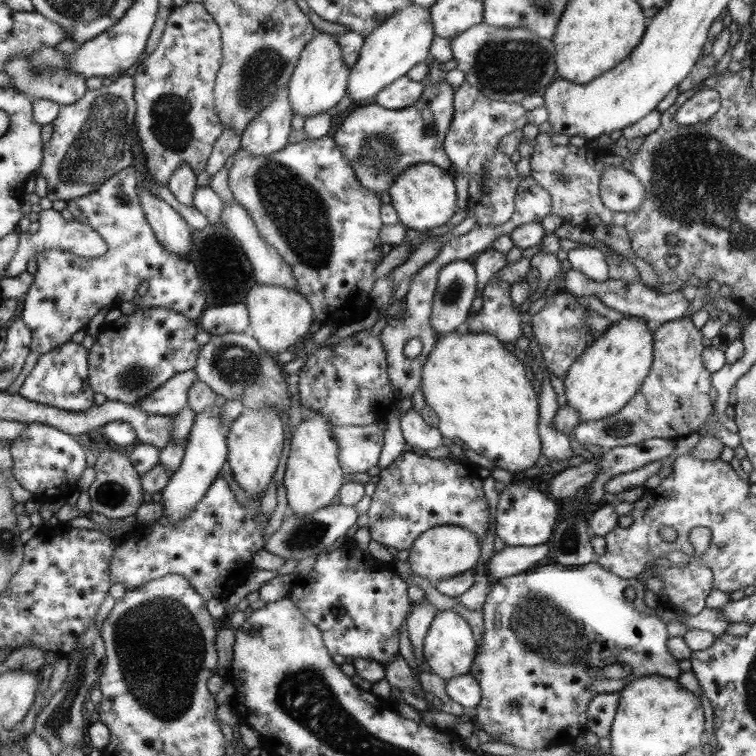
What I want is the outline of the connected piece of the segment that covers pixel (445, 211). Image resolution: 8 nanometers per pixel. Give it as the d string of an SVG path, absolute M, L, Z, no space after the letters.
M430 163L415 164L404 171L389 188L391 205L398 213L400 223L418 233L444 226L458 208L456 186L450 171Z

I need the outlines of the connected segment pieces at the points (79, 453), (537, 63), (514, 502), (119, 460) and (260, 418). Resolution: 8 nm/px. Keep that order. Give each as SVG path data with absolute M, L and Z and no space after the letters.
M29 423L10 443L13 476L33 496L50 494L55 499L65 499L70 492L78 489L78 480L87 466L86 451L80 438L45 424Z
M482 22L450 42L456 68L464 72L465 82L477 86L494 100L520 103L533 94L544 97L550 84L560 78L554 62L556 46L524 27L505 29Z
M516 481L505 486L500 493L497 504L495 534L500 536L505 546L533 547L548 542L546 538L552 536L556 516L558 516L558 504L544 496L538 488L528 486L516 486Z
M118 449L105 451L99 454L94 469L96 472L95 481L87 490L92 511L103 514L109 519L124 519L136 515L138 507L143 501L143 489L140 483L140 474L132 466L129 457L121 454Z
M276 408L245 410L228 432L228 461L233 479L251 499L262 498L278 468L278 458L284 448L284 426Z

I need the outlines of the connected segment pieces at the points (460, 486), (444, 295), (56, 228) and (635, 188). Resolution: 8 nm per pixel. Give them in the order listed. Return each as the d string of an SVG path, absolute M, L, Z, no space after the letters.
M404 451L394 463L378 475L375 493L367 512L371 539L384 547L409 550L431 528L458 525L473 532L480 544L490 528L490 506L482 492L482 480L470 470L470 464L456 464L450 458L433 459Z
M456 260L438 274L430 321L437 334L461 330L477 295L477 275L470 261Z
M42 209L39 212L39 230L36 233L26 233L20 231L20 240L18 240L18 251L12 258L6 277L14 278L27 271L28 261L32 256L38 255L38 252L48 251L48 249L60 249L68 253L74 253L84 259L98 259L108 251L106 242L91 228L86 222L80 220L67 221L60 211L55 209Z
M610 164L602 171L599 195L606 208L626 213L638 210L648 193L632 172Z

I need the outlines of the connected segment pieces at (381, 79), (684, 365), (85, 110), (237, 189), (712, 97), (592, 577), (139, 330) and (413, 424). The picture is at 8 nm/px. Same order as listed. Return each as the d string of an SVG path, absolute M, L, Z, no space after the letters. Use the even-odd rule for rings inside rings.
M412 2L404 10L391 16L377 31L365 38L360 58L350 67L348 90L351 102L359 106L366 105L370 98L380 94L401 77L407 76L417 64L430 59L430 45L436 35L437 28L429 9L421 5Z
M684 318L672 320L661 324L654 330L654 364L649 377L642 384L641 390L630 400L625 408L612 416L607 416L602 420L587 420L580 422L575 428L576 442L580 446L596 444L604 449L616 446L630 446L638 444L642 440L651 438L665 438L671 441L678 441L680 437L690 436L698 432L698 428L703 426L704 420L712 412L712 402L708 396L710 390L710 372L706 369L704 354L710 344L706 344L705 333L701 328L697 328L692 320Z
M133 71L115 77L114 82L109 86L102 85L98 89L89 90L77 103L60 105L58 116L51 122L54 129L53 137L50 141L45 143L44 162L41 164L37 174L46 178L48 200L52 202L54 202L54 200L68 201L69 199L77 199L92 194L98 191L101 188L101 184L104 184L111 176L116 175L117 172L120 172L123 168L126 168L126 166L131 166L130 162L132 162L132 158L136 158L134 154L132 154L132 144L134 144L134 123L136 123L135 118L137 112L137 110L134 110L137 106L134 106L132 94L135 94Z
M324 136L320 140L303 140L299 143L289 143L289 146L283 148L281 151L268 154L266 156L253 156L252 152L245 152L243 148L238 149L236 152L236 159L232 169L229 171L229 187L233 192L235 200L240 201L241 205L248 209L249 215L256 221L259 232L262 234L262 238L265 238L266 242L269 242L270 246L273 246L278 253L281 253L282 258L293 268L294 277L297 278L297 292L309 301L309 304L313 306L313 318L323 325L332 324L338 328L342 326L350 326L354 322L360 322L360 320L370 315L370 310L374 309L371 293L376 286L376 273L374 268L382 262L382 254L380 254L380 248L383 244L380 244L376 232L380 232L382 228L382 221L380 220L380 200L374 192L370 192L370 189L361 184L360 179L354 171L353 164L349 163L349 157L345 156L344 151L338 147L336 140L332 137Z
M704 88L677 110L676 120L678 124L692 126L700 121L708 121L720 107L721 98L718 92Z
M558 563L546 564L546 578L542 580L526 580L530 571L521 572L510 578L498 579L496 583L490 586L490 591L483 606L484 633L482 642L477 645L477 656L474 659L470 674L479 682L481 688L481 699L476 708L476 716L472 717L472 724L476 731L488 732L492 741L506 743L518 748L518 750L528 750L534 752L537 750L550 749L550 746L559 747L572 745L574 740L584 734L586 724L588 723L589 704L596 695L602 693L621 692L633 680L641 679L644 676L663 676L672 680L679 678L680 666L678 660L669 651L668 632L666 632L666 622L657 615L656 610L650 612L650 608L644 604L644 592L646 586L637 578L626 580L625 577L618 576L608 569L602 568L600 564L585 564L584 566L567 567ZM633 588L636 597L629 600L626 597L626 590ZM610 664L629 664L632 672L621 679L596 679L593 681L588 675L589 668L604 668Z
M137 308L134 314L122 315L119 320L105 324L89 352L89 382L93 392L104 394L107 400L137 406L139 402L160 389L168 380L197 367L201 346L196 343L200 327L181 313L170 308Z
M413 407L401 415L401 431L408 445L422 450L434 450L444 444L444 437L439 428L424 422L422 415Z

